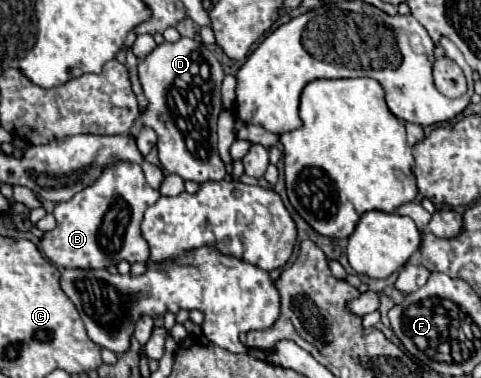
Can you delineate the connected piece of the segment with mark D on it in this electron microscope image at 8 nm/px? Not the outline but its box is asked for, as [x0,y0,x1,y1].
[138,37,224,181]

